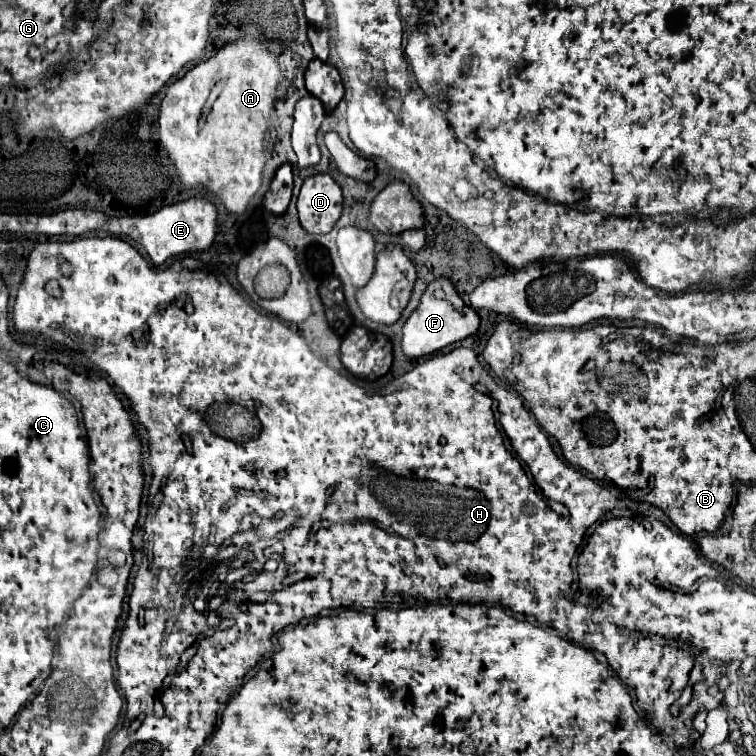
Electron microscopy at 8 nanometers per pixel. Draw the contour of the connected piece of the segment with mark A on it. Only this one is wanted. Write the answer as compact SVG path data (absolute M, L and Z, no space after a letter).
M244 38L234 44L224 46L206 62L194 66L184 78L168 86L168 92L160 104L160 142L170 152L178 176L184 186L206 186L210 188L226 206L230 214L242 214L262 184L264 168L264 134L268 130L270 110L276 100L276 86L282 80L276 58L268 50L268 42L258 42L254 38Z

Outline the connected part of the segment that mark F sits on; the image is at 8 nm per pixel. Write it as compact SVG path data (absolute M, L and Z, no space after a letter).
M438 278L432 284L428 284L426 292L420 298L418 310L414 310L414 314L406 320L402 350L408 358L420 358L476 334L478 326L480 326L480 316L476 314L476 310L462 302L454 284L448 278Z

